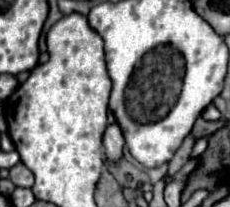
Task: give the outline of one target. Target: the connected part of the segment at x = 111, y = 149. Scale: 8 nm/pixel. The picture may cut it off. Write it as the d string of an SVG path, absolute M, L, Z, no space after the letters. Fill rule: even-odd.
M111 123L107 125L105 129L105 135L103 135L103 147L105 147L105 155L109 161L117 161L121 159L121 151L123 151L123 133L121 133L121 127L117 123Z

